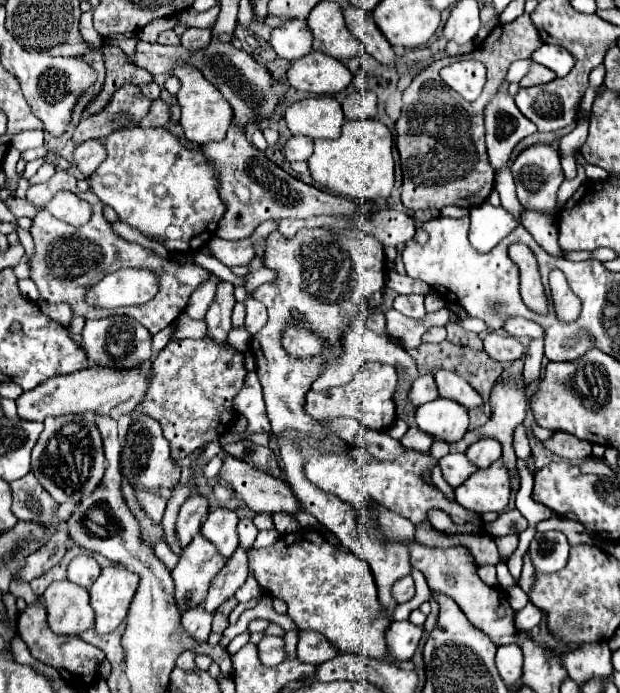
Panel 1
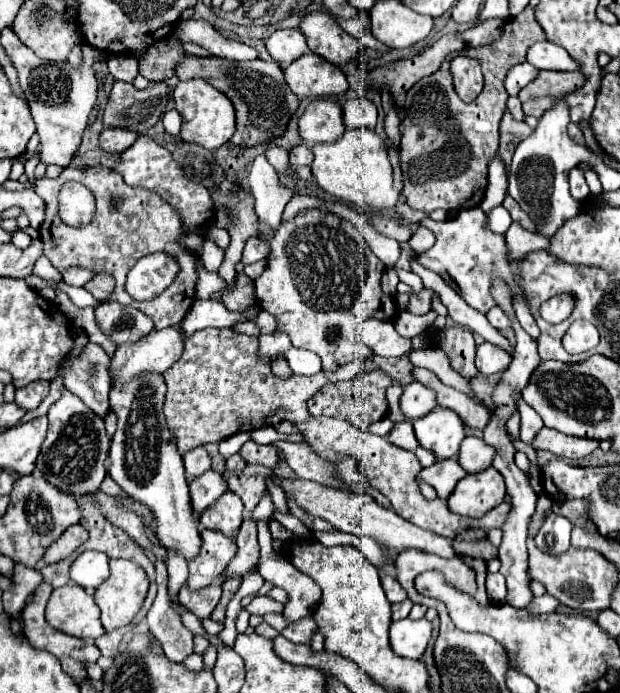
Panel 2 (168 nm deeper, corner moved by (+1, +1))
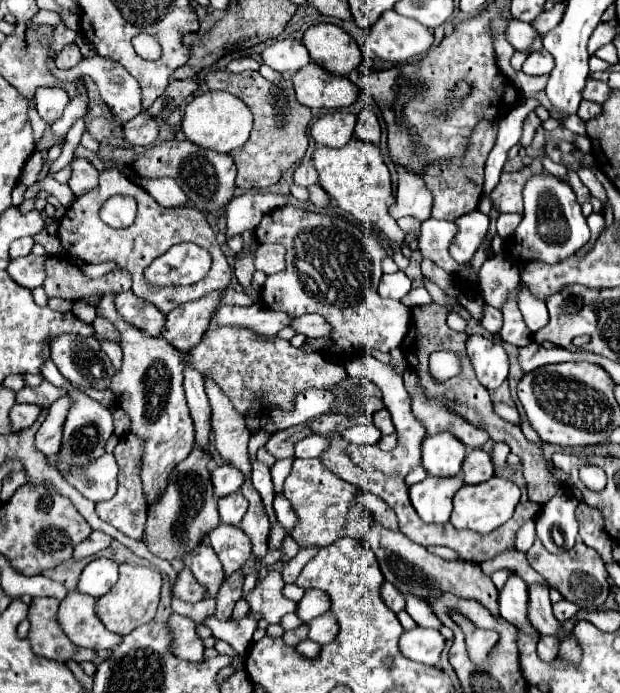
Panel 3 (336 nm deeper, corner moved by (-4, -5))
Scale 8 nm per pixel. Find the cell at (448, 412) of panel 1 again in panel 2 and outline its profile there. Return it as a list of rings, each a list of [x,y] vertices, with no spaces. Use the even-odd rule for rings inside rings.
[[[434,408],[430,414],[414,420],[414,434],[422,448],[434,452],[438,460],[446,460],[458,456],[464,426],[454,412]]]

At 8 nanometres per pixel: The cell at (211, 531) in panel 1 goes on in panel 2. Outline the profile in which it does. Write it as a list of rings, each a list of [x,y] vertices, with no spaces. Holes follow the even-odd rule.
[[[234,492],[222,494],[210,508],[200,514],[200,524],[210,530],[224,532],[226,536],[236,536],[242,524],[242,500]]]

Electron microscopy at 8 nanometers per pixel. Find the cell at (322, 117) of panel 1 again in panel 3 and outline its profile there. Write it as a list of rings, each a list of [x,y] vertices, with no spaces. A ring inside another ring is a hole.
[[[327,112],[311,126],[311,138],[321,146],[341,148],[353,138],[357,116],[351,112]]]

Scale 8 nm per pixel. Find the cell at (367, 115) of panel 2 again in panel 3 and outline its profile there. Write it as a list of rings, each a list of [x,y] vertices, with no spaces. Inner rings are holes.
[[[363,110],[357,116],[357,128],[355,128],[355,136],[369,142],[369,144],[379,144],[379,136],[381,136],[381,128],[379,128],[379,120],[377,114],[373,110]]]

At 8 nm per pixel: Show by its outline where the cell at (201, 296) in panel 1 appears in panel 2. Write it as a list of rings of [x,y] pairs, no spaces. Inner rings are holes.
[[[206,236],[206,238],[204,238],[204,248],[202,248],[202,262],[204,262],[206,270],[216,272],[216,270],[220,268],[222,260],[224,260],[224,250],[218,248],[216,242]]]

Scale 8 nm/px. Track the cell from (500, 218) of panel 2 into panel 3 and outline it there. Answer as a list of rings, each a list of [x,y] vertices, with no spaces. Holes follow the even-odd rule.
[[[501,214],[497,220],[497,234],[503,240],[507,240],[507,236],[511,236],[511,232],[515,232],[519,222],[521,222],[519,214]]]

